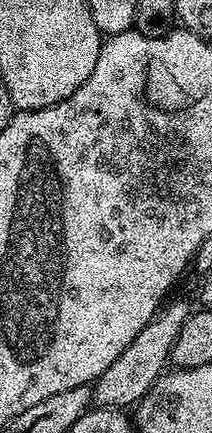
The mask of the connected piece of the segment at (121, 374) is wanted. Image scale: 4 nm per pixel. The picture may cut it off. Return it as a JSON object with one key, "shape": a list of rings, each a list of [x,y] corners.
{"shape":[[[172,301],[158,312],[147,327],[143,327],[143,331],[139,331],[139,335],[135,335],[127,351],[123,351],[123,355],[119,355],[119,359],[115,359],[115,363],[111,363],[111,367],[107,367],[107,371],[103,371],[103,375],[97,378],[92,391],[94,402],[100,408],[128,410],[136,406],[149,394],[149,389],[162,373],[166,372],[175,339],[179,339],[179,331],[183,331],[183,323],[187,323],[191,312],[187,302]]]}

